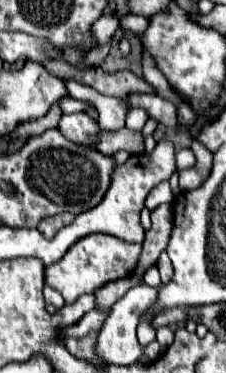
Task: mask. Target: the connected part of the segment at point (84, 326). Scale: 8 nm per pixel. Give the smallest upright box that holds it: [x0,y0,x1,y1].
[66,309,106,337]

